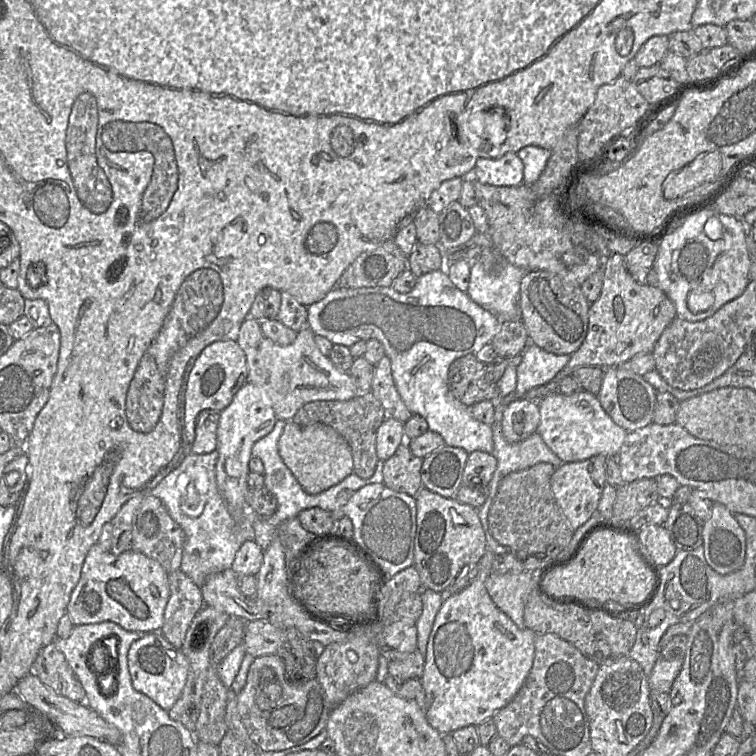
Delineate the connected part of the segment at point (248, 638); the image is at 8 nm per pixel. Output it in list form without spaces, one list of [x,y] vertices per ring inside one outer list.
[[[267,621],[247,622],[242,643],[246,654],[255,658],[276,655],[281,645],[281,630]]]

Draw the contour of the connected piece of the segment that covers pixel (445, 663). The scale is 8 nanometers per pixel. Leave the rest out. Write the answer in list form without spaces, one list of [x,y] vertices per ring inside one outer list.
[[[486,542],[486,552],[477,564],[479,572],[477,578],[471,585],[466,587],[461,592],[456,593],[448,598],[444,598],[443,604],[435,617],[433,628],[429,636],[427,650],[424,656],[424,672],[422,677],[420,678],[420,681],[425,690],[427,699],[425,716],[429,724],[441,734],[450,734],[460,728],[470,725],[478,726],[484,721],[492,719],[492,717],[499,710],[510,703],[511,700],[516,696],[518,691],[523,686],[533,665],[535,654],[535,638],[537,634],[528,628],[518,628],[516,624],[495,605],[486,589],[485,581],[487,577],[492,573],[492,563],[495,556],[496,555],[490,549],[488,549],[488,545]]]

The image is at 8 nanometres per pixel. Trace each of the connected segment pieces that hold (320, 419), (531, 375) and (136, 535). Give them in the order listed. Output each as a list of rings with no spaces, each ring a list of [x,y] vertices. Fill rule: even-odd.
[[[367,392],[347,401],[316,400],[308,402],[296,412],[292,422],[298,425],[322,423],[335,429],[351,448],[353,473],[362,479],[368,479],[375,473],[379,461],[376,454],[376,433],[387,417],[379,400],[371,392]]]
[[[530,342],[527,355],[517,367],[517,384],[514,393],[524,396],[531,389],[550,382],[569,362],[569,355],[547,352]],[[526,357],[525,363],[523,363]]]
[[[152,494],[143,497],[132,529],[132,549],[156,560],[167,572],[179,570],[185,543],[183,529],[172,519],[162,501]]]

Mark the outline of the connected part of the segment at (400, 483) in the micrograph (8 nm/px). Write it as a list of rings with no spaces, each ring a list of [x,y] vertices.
[[[408,440],[400,444],[396,452],[383,463],[383,484],[389,489],[416,497],[424,488],[421,480],[423,458],[412,454]]]

